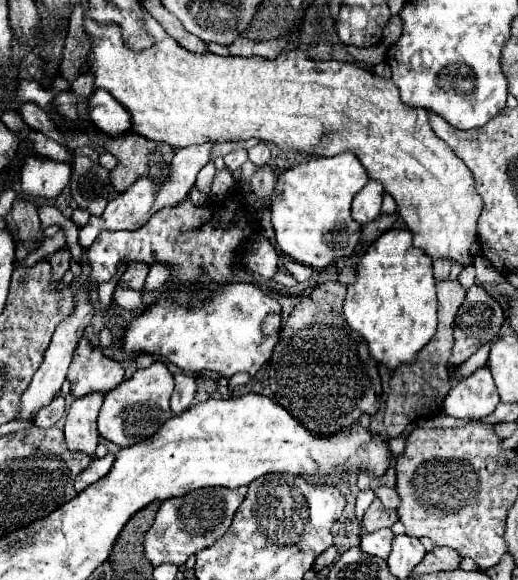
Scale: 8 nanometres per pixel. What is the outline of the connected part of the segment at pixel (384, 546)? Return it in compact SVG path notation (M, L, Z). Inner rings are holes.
M383 528L383 530L371 532L371 534L363 534L361 536L361 548L367 554L385 560L389 556L389 552L391 552L393 538L395 538L395 534L391 532L391 528Z

